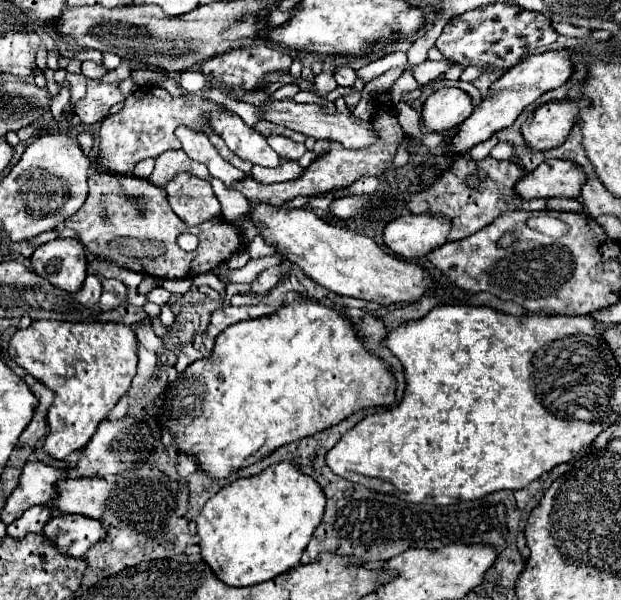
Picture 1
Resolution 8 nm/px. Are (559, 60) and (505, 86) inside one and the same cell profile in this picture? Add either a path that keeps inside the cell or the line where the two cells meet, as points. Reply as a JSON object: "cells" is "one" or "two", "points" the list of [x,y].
{"cells":"one","points":[[532,66],[518,78]]}

